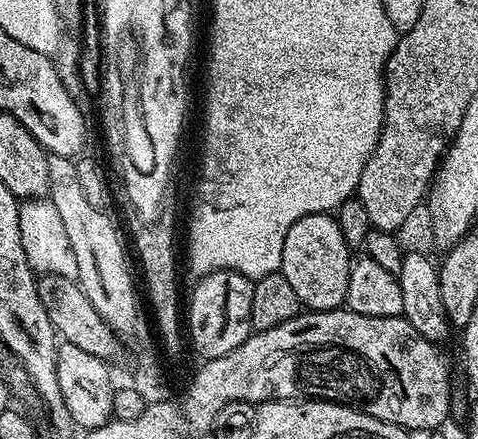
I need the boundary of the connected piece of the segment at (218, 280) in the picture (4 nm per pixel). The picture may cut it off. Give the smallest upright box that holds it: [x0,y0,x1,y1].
[185,270,255,360]

